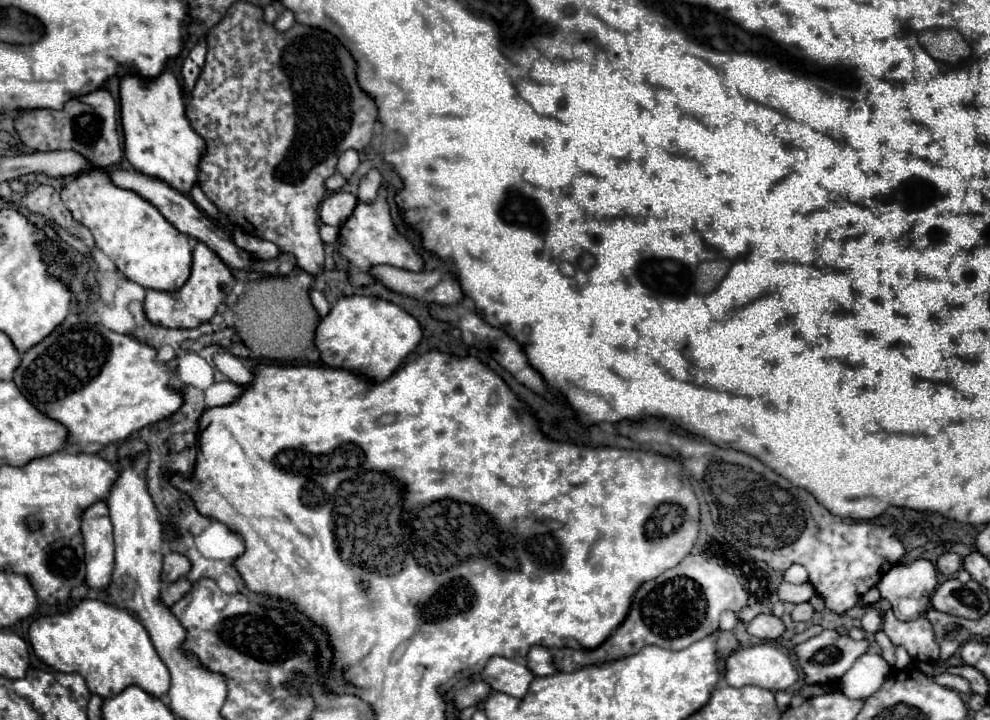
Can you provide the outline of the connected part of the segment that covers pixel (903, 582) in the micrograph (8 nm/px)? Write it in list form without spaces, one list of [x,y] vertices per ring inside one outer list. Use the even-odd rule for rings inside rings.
[[[915,560],[913,564],[895,564],[877,584],[881,596],[889,600],[899,620],[913,620],[927,610],[929,596],[937,586],[937,570],[929,560]],[[925,598],[925,606],[923,606]],[[901,600],[917,600],[919,610],[903,610]]]

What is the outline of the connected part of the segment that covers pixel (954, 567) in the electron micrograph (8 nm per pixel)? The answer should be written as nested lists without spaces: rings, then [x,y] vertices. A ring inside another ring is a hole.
[[[945,552],[937,558],[937,570],[943,574],[943,576],[953,576],[957,570],[961,568],[961,558],[953,552]]]

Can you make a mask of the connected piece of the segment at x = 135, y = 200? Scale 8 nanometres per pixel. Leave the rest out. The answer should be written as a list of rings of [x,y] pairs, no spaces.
[[[95,168],[75,176],[61,190],[61,198],[73,218],[91,230],[97,248],[105,252],[129,280],[161,292],[177,292],[187,282],[191,274],[189,236],[179,232],[137,192],[115,186],[107,170]]]

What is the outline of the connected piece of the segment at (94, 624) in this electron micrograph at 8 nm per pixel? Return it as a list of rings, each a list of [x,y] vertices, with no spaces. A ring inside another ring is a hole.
[[[81,600],[67,614],[37,618],[29,628],[29,642],[31,642],[37,658],[41,658],[47,666],[51,666],[59,672],[79,672],[87,680],[87,688],[91,690],[91,694],[97,694],[101,698],[111,696],[111,692],[119,694],[123,688],[127,688],[131,684],[143,688],[145,692],[151,692],[151,696],[159,696],[159,698],[163,698],[169,692],[169,684],[171,684],[169,670],[163,664],[163,660],[159,658],[143,624],[127,610],[105,604],[101,600]]]

